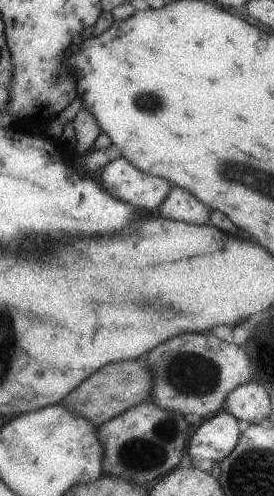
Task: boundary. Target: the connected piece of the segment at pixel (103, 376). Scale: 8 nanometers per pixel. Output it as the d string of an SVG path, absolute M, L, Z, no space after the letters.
M140 357L100 367L70 390L58 403L63 404L72 414L87 419L93 426L98 427L137 403L149 399L150 390L151 374L145 367L144 357Z

